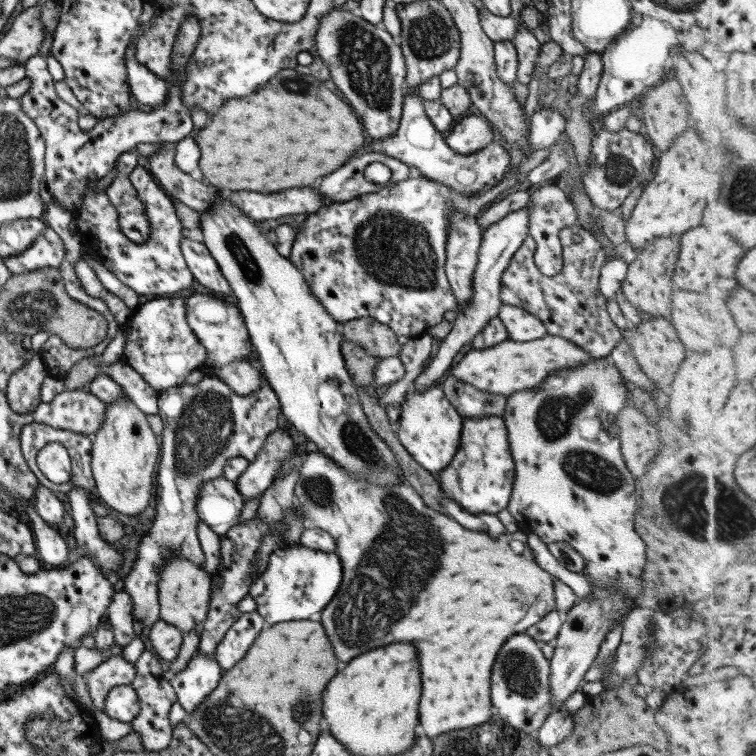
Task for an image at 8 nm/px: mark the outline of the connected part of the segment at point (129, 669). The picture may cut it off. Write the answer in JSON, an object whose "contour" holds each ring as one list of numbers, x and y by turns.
{"contour":[[110,655,82,678,87,685,93,706,102,711,103,701,114,686,130,684,135,677,135,666,119,655]]}

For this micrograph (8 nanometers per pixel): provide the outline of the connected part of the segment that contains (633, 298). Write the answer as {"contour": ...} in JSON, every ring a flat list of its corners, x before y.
{"contour":[[677,236,655,238,643,249,637,251,637,257,626,266,626,276,620,286,627,302,643,317,661,316,667,318,671,310,672,273,678,258,679,244]]}

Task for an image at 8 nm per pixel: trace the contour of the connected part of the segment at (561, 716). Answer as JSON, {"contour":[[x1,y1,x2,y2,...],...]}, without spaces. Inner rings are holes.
{"contour":[[557,710,548,714,538,727,536,741,541,747,553,747,567,739,573,731,574,723,571,713]]}

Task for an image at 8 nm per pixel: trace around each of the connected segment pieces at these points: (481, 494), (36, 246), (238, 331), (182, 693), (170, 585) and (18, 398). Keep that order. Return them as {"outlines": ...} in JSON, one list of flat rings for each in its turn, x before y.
{"outlines":[[[463,416,459,449,447,467,441,469,435,479,445,498,459,504,470,514,495,515,506,508,513,486,514,466,507,430,503,418,487,416,469,418]],[[46,226,24,252,6,257,3,265,10,275,15,275,43,268,57,269,63,258,64,247,61,240]],[[195,293,184,298,184,302,186,303,187,323,193,330,195,338,201,342,201,346,204,346,207,357,212,361,222,366,237,359,247,361,248,355,255,353,244,327,243,317,239,315,236,306,218,300,212,295]],[[195,652,187,666,173,674,169,684,176,694,176,701,187,716,193,714,197,706,211,694,219,679,221,668,217,666,213,654,197,654]],[[171,554,159,566,159,582,157,582,157,598,159,620,175,626,182,634,191,632,195,626,201,626,208,611,211,582,207,573,199,565,181,558,179,554]],[[33,353,26,364,7,381,3,393,9,408,17,414,31,412,40,403,40,386,47,377,46,367,38,353]]]}

